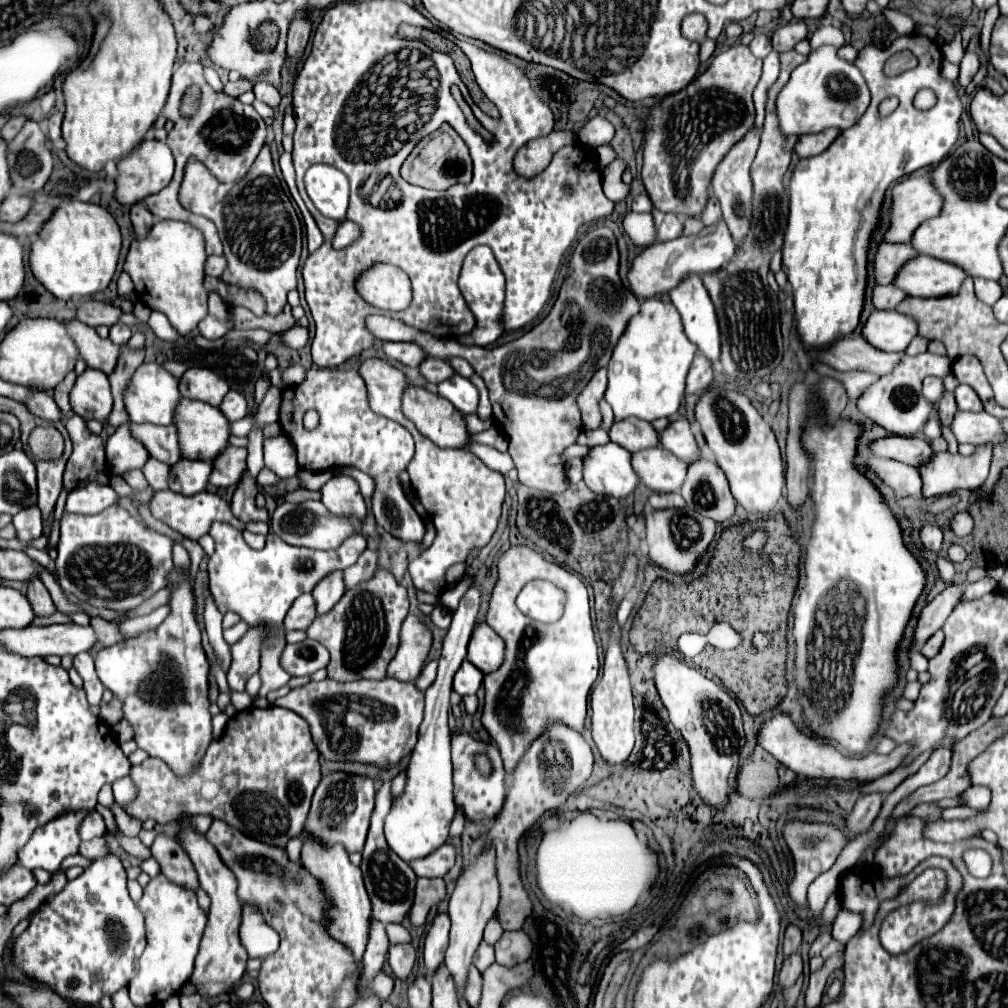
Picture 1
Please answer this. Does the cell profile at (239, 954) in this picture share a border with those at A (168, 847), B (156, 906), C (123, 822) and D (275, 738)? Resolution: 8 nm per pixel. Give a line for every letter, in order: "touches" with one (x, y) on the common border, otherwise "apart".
A: touches (190, 861)
B: touches (199, 946)
C: apart
D: touches (181, 813)

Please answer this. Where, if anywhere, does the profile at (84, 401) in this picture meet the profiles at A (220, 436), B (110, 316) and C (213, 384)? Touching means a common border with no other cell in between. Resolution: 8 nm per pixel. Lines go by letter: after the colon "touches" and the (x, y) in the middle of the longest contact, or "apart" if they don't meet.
A: apart
B: apart
C: apart

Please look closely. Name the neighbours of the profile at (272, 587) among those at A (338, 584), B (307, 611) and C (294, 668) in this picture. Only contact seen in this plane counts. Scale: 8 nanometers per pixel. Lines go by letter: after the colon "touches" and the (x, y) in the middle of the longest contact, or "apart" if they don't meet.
A: touches (323, 578)
B: touches (290, 606)
C: touches (280, 662)

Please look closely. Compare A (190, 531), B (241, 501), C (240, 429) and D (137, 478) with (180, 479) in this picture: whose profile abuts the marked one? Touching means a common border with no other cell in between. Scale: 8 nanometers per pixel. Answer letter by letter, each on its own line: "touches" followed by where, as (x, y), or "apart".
A: touches (184, 494)
B: apart
C: apart
D: apart

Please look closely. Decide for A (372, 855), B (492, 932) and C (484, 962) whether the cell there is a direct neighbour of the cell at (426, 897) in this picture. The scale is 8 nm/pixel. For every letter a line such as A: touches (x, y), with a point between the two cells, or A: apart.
A: touches (413, 896)
B: apart
C: apart

